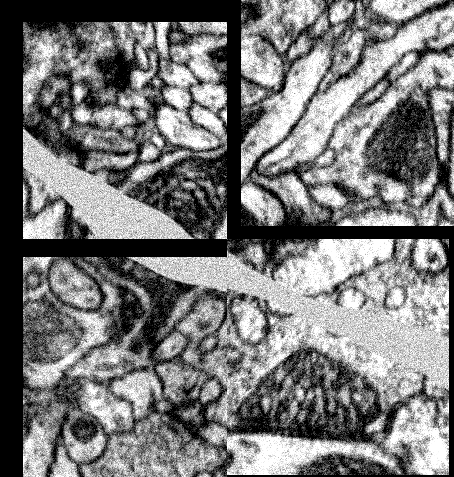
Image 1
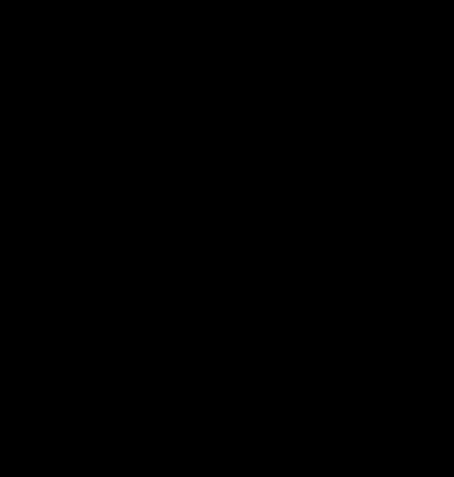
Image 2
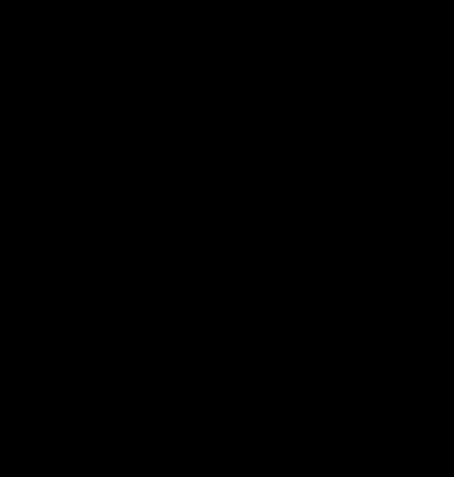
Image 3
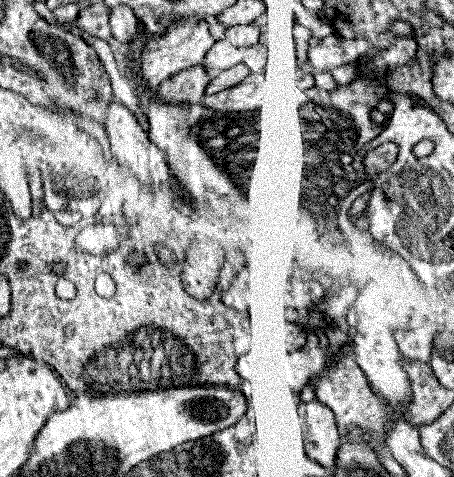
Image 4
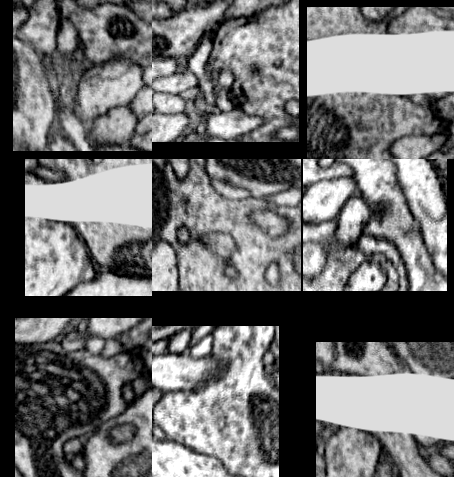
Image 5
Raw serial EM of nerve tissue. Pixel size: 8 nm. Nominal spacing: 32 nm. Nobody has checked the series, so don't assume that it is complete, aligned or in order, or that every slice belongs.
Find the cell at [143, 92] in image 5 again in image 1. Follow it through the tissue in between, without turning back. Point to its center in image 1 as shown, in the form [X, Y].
[212, 96]

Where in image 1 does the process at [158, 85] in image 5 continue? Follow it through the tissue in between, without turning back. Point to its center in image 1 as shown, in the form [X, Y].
[173, 74]

